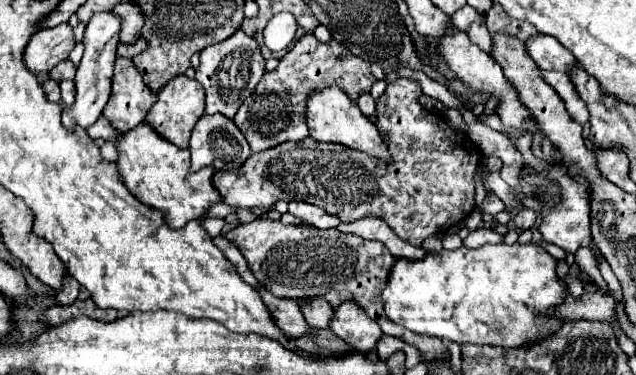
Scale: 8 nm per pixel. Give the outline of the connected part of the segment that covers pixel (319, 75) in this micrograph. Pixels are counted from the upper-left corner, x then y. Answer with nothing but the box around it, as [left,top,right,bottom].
[233,35,377,151]

